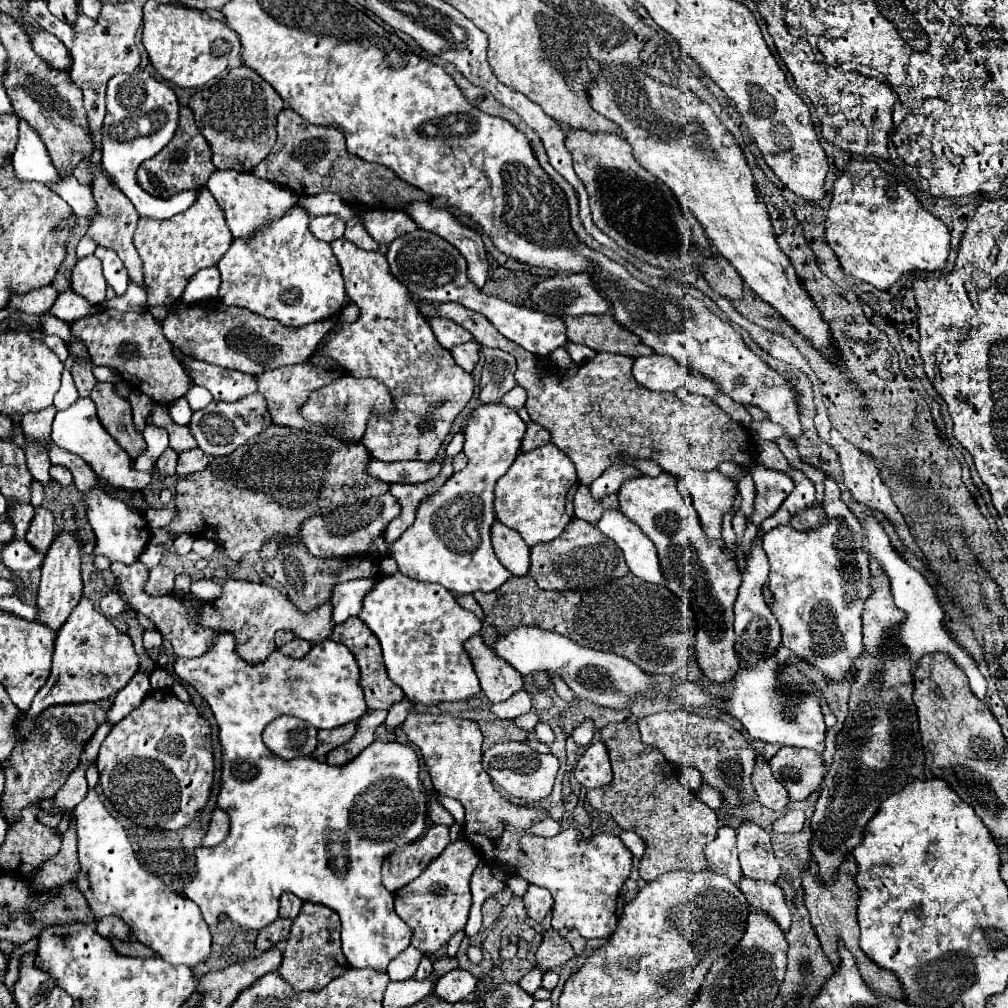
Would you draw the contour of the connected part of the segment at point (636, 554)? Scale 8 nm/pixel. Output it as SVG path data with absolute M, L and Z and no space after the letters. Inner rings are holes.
M619 509L603 511L597 527L603 531L603 535L613 539L621 547L633 575L649 583L665 583L655 545Z

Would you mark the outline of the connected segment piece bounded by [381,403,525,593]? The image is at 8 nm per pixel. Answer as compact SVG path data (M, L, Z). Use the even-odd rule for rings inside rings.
M503 403L479 405L473 409L463 435L463 453L469 459L467 467L453 473L437 493L429 495L431 499L421 501L415 523L405 529L397 541L383 545L381 557L393 557L399 571L409 579L439 583L451 593L489 593L511 577L511 573L495 557L489 529L495 521L495 483L515 461L525 435L525 423Z

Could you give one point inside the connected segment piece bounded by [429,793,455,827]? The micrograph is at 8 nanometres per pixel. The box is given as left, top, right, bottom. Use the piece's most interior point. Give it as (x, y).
(437, 813)

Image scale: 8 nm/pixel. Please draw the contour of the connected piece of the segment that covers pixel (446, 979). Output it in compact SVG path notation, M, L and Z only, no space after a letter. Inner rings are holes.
M453 969L437 981L435 995L449 1003L455 1003L455 1001L467 999L475 991L475 985L477 985L477 979L469 971Z

